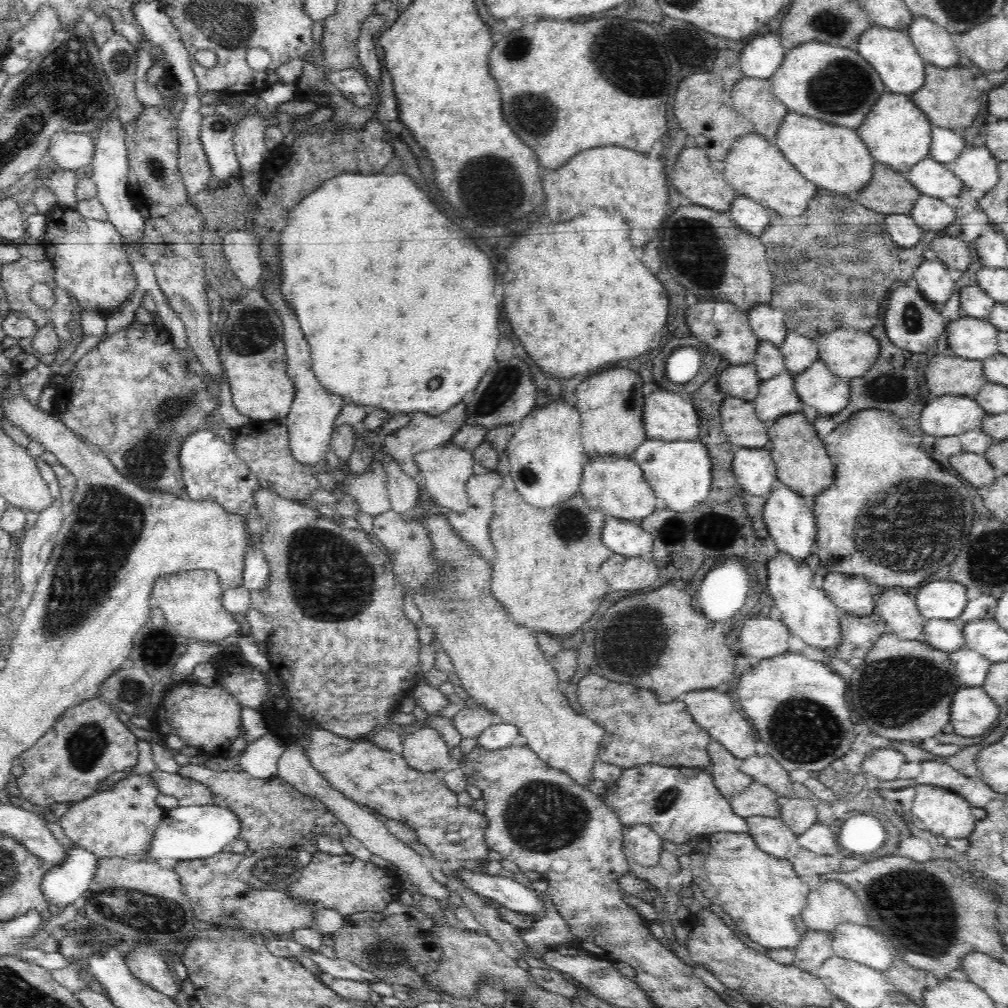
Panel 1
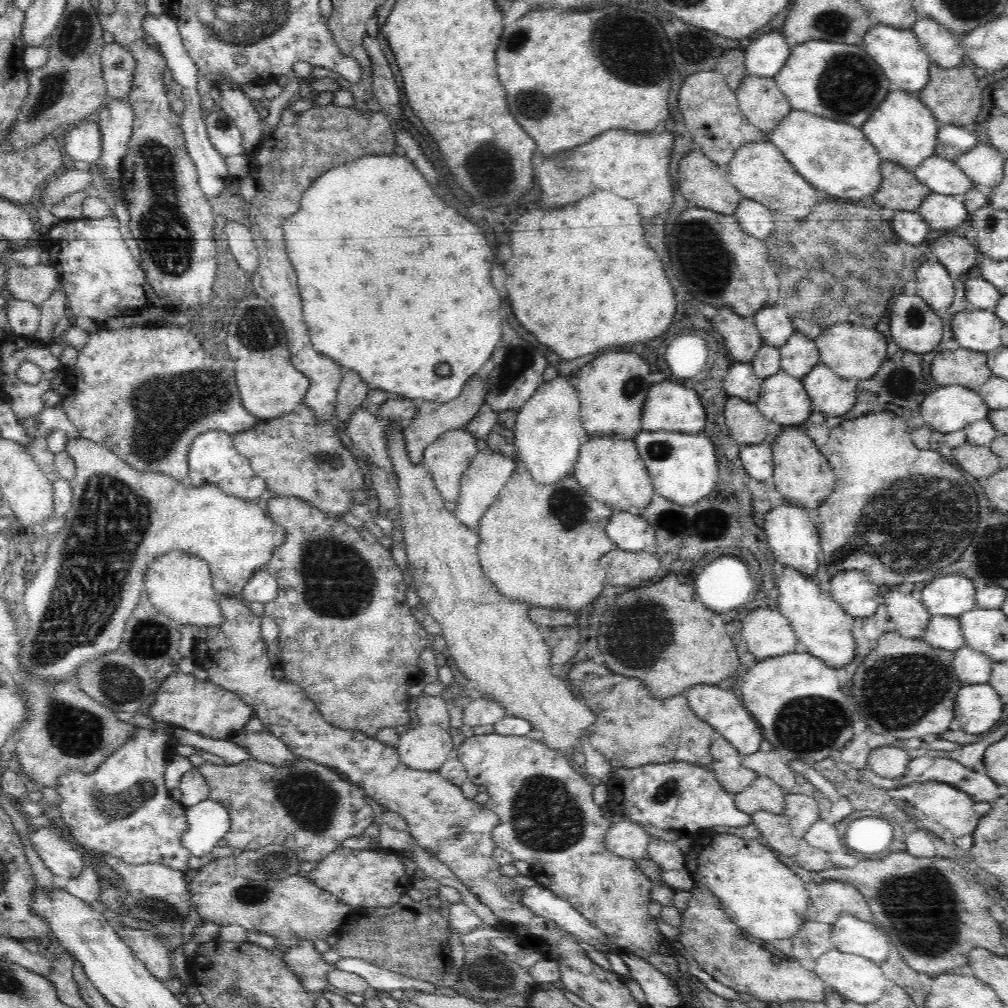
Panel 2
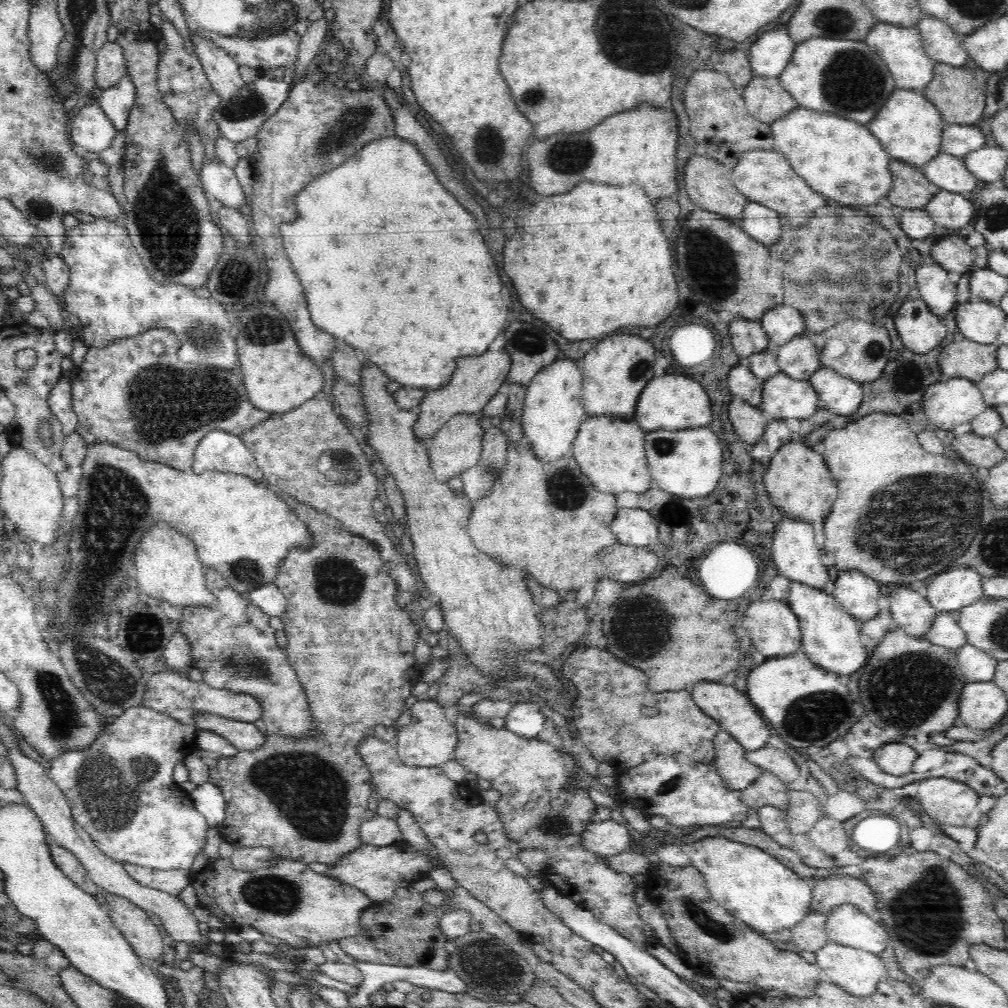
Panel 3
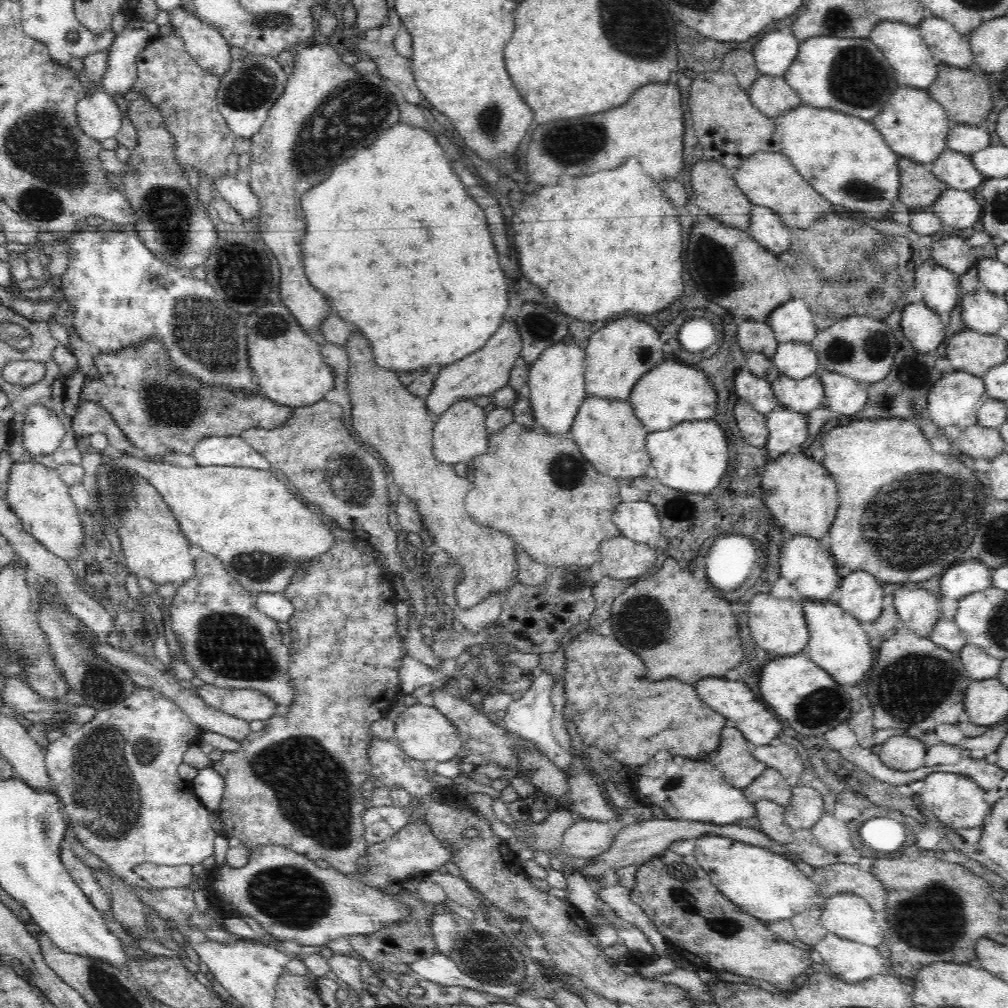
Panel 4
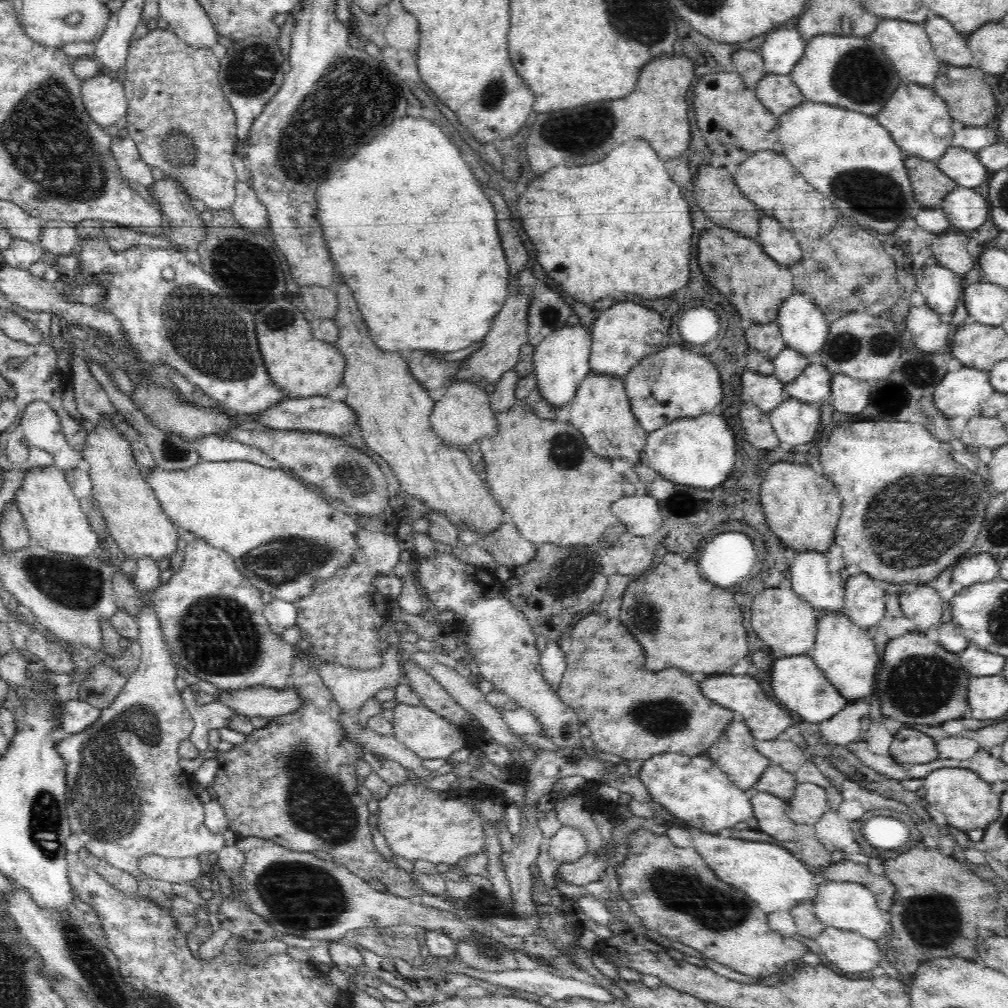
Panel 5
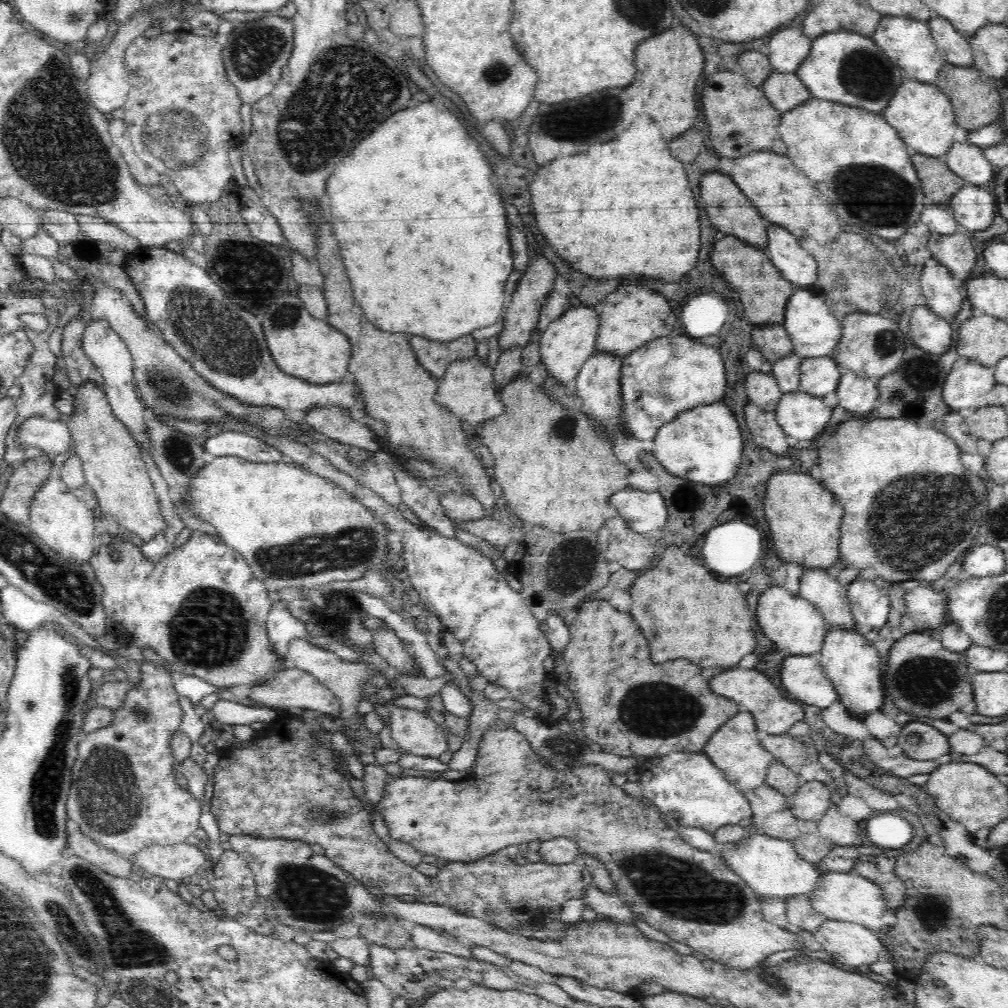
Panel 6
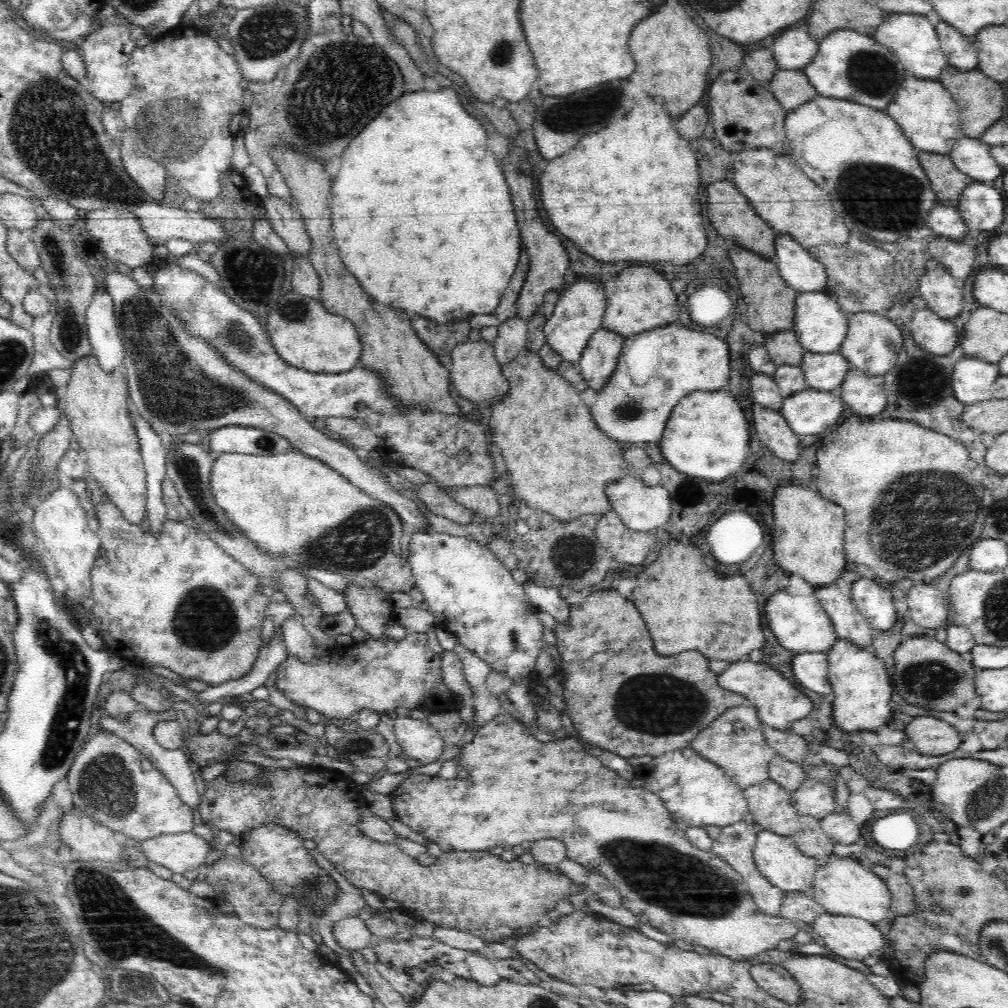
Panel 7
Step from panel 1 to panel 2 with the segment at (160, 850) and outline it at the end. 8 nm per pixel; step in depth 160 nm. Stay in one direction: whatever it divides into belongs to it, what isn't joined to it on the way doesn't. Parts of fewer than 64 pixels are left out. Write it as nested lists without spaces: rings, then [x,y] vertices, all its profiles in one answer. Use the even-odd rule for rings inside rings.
[[[210,799],[187,807],[186,821],[188,832],[182,836],[184,849],[198,858],[209,855],[231,828],[228,809]]]

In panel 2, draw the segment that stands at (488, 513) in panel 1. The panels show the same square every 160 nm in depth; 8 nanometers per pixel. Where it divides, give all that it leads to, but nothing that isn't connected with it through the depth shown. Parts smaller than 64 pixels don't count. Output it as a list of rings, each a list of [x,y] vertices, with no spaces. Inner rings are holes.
[[[489,447],[479,451],[461,478],[460,500],[457,503],[457,507],[453,510],[458,520],[478,534],[481,518],[488,510],[488,506],[496,500],[499,492],[504,489],[508,480],[511,479],[516,467],[517,460],[514,457],[504,456],[499,452],[494,452]]]

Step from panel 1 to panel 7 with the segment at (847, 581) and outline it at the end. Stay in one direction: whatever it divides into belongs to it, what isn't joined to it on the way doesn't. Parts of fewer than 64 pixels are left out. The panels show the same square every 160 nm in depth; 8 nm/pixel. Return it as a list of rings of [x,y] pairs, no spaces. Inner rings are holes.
[[[860,577],[854,581],[851,587],[851,599],[860,616],[876,630],[889,630],[898,617],[890,590],[880,587],[874,579]]]

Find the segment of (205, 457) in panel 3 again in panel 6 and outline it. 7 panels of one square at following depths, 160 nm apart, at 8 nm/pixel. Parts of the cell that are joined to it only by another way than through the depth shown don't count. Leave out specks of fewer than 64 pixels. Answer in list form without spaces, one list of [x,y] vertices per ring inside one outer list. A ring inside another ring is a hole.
[[[223,429],[214,437],[205,437],[202,445],[215,457],[239,456],[253,463],[288,461],[286,456],[264,440],[246,432]]]

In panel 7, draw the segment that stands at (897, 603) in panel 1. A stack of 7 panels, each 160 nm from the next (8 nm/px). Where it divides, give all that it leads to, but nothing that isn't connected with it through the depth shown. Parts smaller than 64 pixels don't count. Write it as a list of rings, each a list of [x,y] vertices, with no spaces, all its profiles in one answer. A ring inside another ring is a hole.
[[[921,583],[913,586],[904,601],[909,608],[908,615],[922,628],[938,628],[946,625],[951,611],[944,587],[926,586]]]

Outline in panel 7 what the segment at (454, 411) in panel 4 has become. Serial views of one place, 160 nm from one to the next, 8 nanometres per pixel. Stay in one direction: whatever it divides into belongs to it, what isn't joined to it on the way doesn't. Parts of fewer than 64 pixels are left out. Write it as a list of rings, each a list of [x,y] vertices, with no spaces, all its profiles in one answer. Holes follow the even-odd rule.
[[[484,340],[480,342],[469,341],[457,345],[451,356],[452,364],[448,368],[450,383],[454,386],[458,396],[472,402],[475,407],[482,407],[487,403],[496,401],[508,392],[510,385],[504,379],[502,368],[496,361],[494,346]]]

